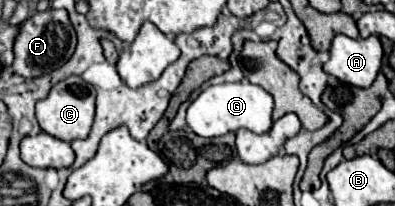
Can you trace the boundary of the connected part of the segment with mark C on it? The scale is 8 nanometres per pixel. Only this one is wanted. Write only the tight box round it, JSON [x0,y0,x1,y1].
[37,76,95,142]

